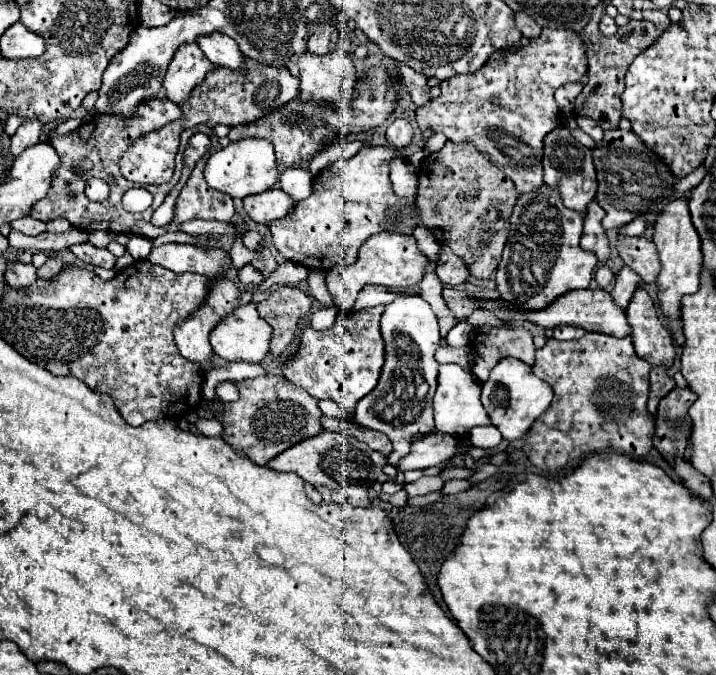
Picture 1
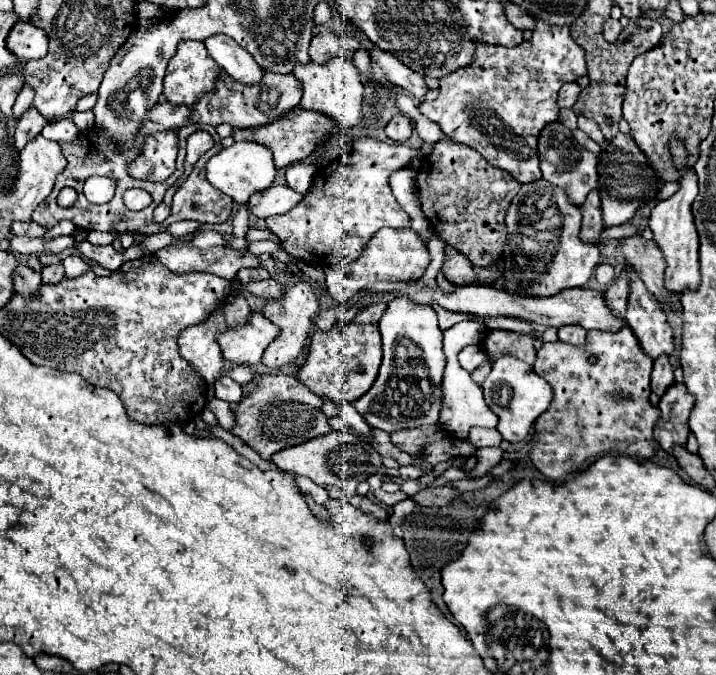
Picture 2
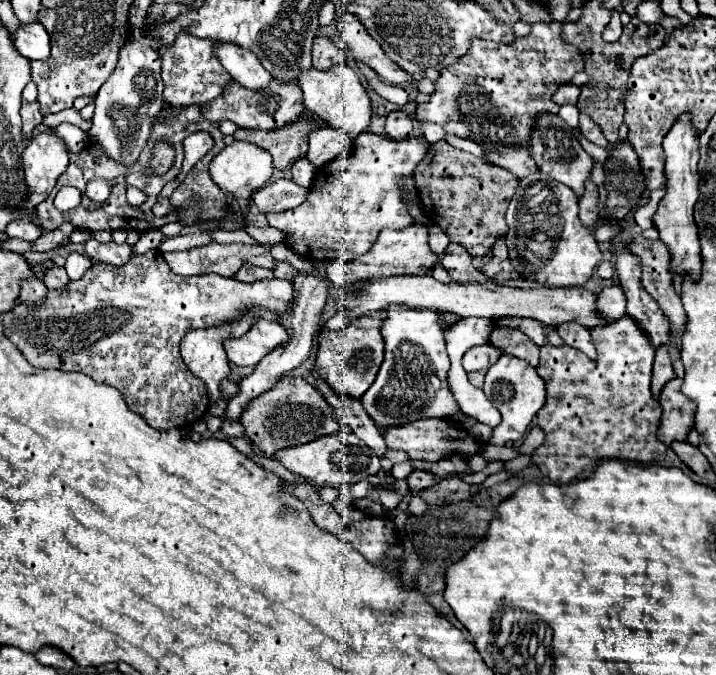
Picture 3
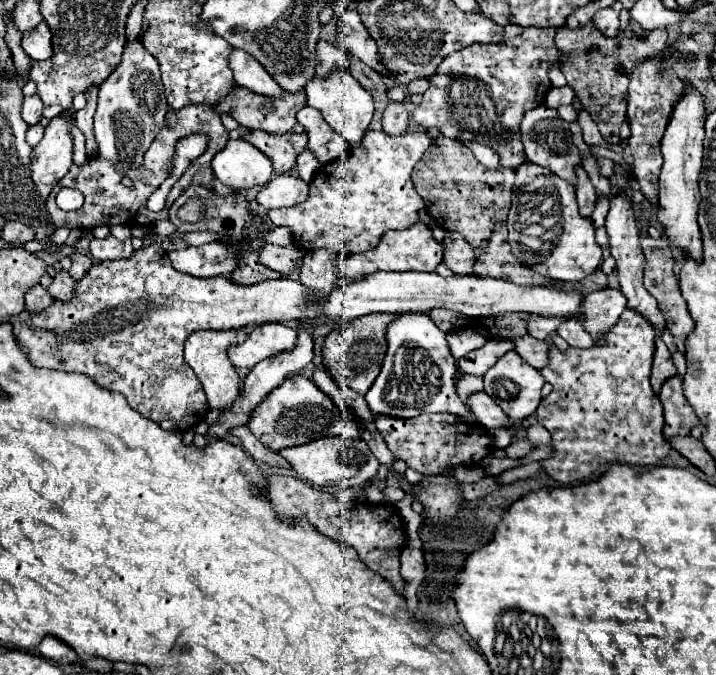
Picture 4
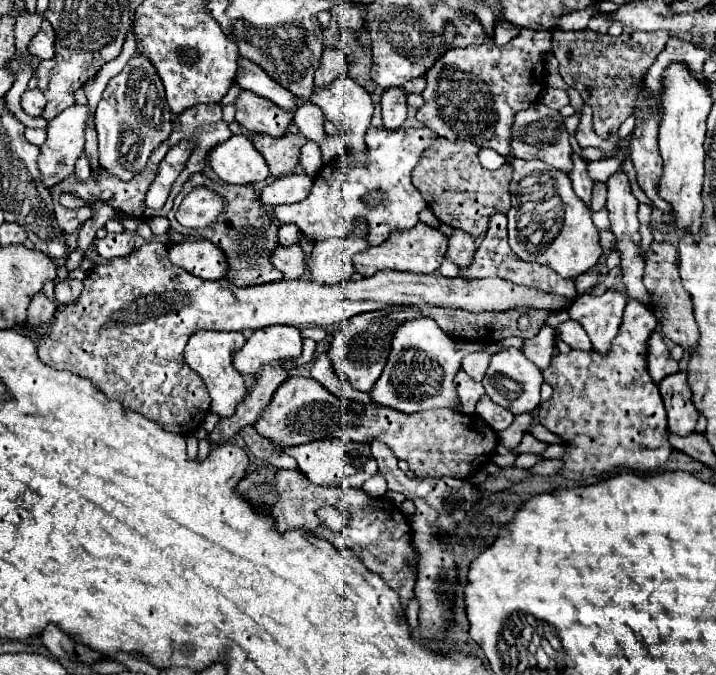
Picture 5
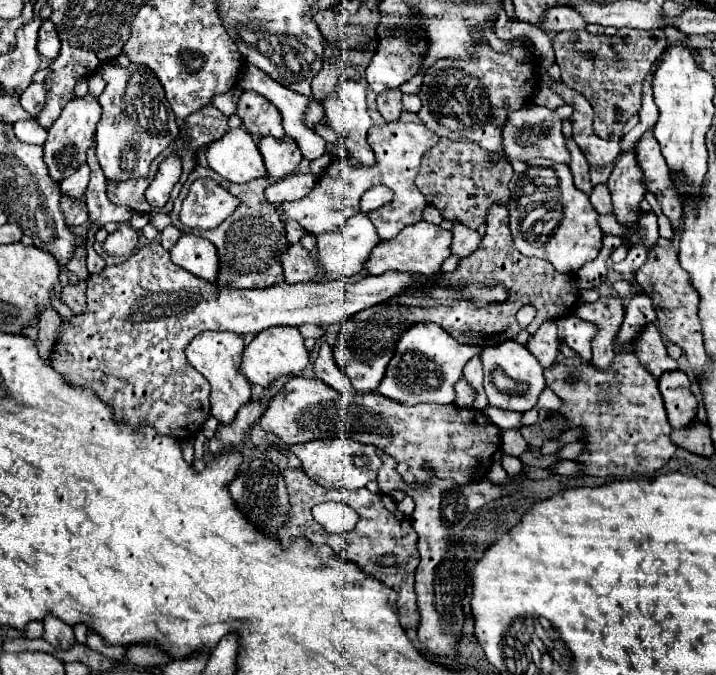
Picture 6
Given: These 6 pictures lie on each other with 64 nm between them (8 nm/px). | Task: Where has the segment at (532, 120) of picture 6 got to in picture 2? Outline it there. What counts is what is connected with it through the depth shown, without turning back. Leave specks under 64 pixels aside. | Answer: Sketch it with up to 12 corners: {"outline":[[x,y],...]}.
{"outline":[[562,124],[540,134],[542,178],[574,206],[598,188],[596,156]]}

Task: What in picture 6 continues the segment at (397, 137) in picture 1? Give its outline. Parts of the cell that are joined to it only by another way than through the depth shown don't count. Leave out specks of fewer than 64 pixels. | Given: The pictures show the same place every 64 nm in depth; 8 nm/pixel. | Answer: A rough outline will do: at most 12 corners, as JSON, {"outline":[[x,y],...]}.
{"outline":[[398,88],[378,94],[378,112],[386,122],[402,114],[402,92]]}

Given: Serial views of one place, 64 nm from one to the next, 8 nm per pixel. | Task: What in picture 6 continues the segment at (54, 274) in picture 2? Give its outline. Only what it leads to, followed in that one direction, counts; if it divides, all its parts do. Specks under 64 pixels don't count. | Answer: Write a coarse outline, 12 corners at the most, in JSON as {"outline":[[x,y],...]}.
{"outline":[[86,282],[66,284],[60,300],[72,312],[84,312]]}

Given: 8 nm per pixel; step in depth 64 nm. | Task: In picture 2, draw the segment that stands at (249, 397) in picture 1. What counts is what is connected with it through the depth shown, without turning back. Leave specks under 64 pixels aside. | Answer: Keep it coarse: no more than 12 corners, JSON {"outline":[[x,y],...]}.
{"outline":[[256,376],[232,434],[264,460],[332,428],[294,376]]}

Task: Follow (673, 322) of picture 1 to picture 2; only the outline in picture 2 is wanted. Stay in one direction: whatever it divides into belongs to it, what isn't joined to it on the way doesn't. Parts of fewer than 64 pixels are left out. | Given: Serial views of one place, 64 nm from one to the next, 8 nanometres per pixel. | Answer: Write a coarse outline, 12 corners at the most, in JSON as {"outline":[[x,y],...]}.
{"outline":[[672,140],[680,190],[660,202],[650,230],[664,252],[664,286],[672,294],[700,284],[694,170]]}

